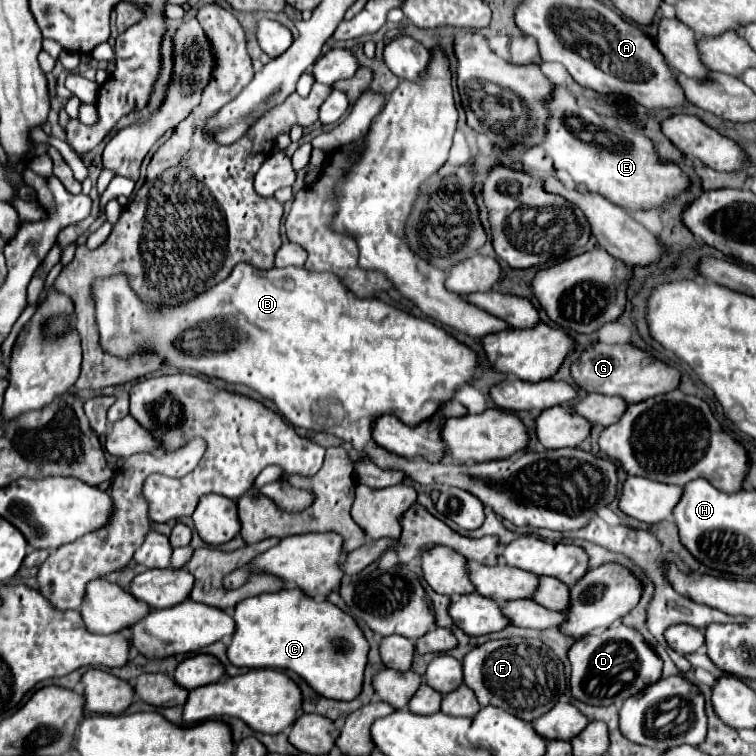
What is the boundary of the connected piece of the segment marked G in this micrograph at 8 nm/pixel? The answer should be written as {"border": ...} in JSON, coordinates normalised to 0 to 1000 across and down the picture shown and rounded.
{"border":[[[788,454],[778,459],[767,475],[757,483],[759,504],[778,520],[796,520],[796,522],[820,522],[831,533],[847,533],[865,522],[878,522],[899,509],[899,491],[884,485],[881,480],[865,475],[860,467],[836,459],[836,456],[802,456]]]}

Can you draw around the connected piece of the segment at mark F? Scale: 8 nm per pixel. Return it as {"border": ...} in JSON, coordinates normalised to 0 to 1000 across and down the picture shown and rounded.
{"border":[[[659,845],[627,856],[614,869],[614,903],[630,917],[638,935],[661,935],[693,954],[706,954],[725,943],[749,914],[746,877],[714,845]]]}

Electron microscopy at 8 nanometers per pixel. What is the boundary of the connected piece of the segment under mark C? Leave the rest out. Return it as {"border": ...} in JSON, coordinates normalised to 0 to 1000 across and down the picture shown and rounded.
{"border":[[[394,776],[373,779],[317,795],[310,821],[312,837],[302,853],[302,872],[310,880],[389,888],[423,919],[447,927],[463,927],[479,917],[489,853],[471,821],[437,795],[418,798]]]}

